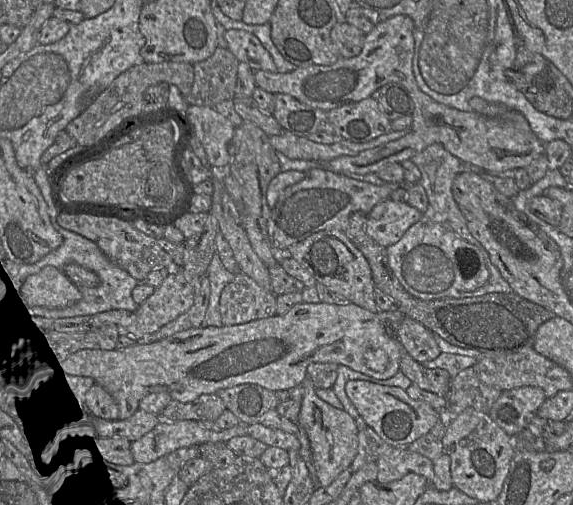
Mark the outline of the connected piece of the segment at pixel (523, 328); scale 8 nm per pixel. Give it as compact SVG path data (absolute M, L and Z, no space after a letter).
M362 212L352 213L348 220L348 227L344 233L367 259L371 267L373 282L376 289L379 289L387 294L395 302L395 307L399 308L406 317L421 323L431 332L438 334L444 340L454 346L483 352L484 357L515 354L524 350L530 350L533 348L535 335L538 328L544 322L556 316L552 311L527 299L524 299L515 292L493 292L476 297L441 298L428 301L418 299L409 294L402 287L393 271L391 270L387 255L387 247L379 245L368 235L367 214Z

